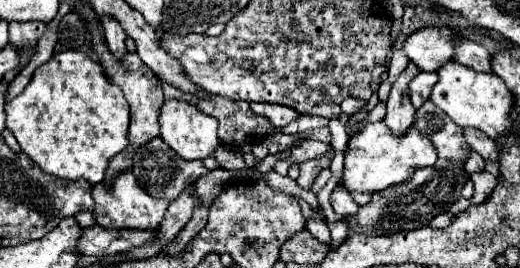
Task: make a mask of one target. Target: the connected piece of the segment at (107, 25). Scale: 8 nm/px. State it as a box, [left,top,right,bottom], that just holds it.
[102,16,128,62]

